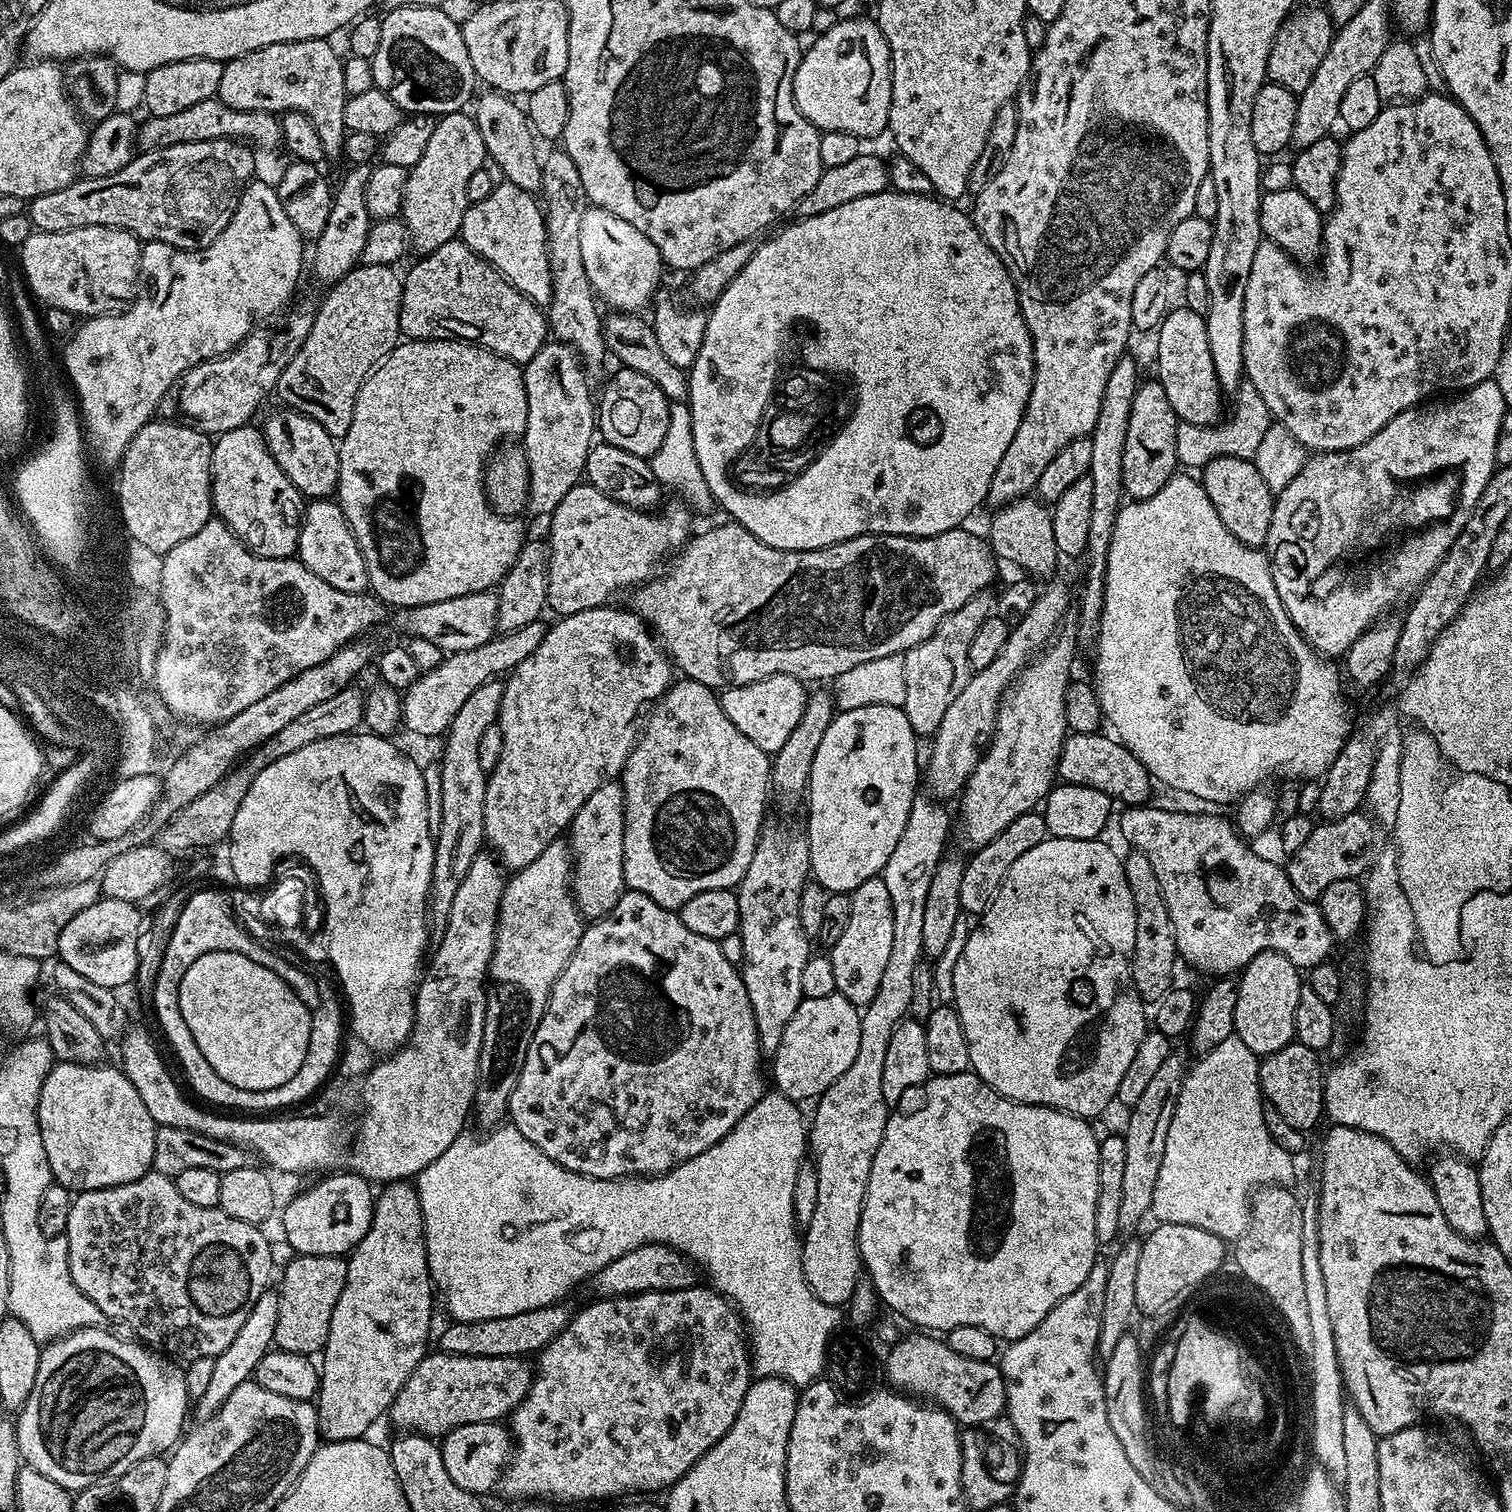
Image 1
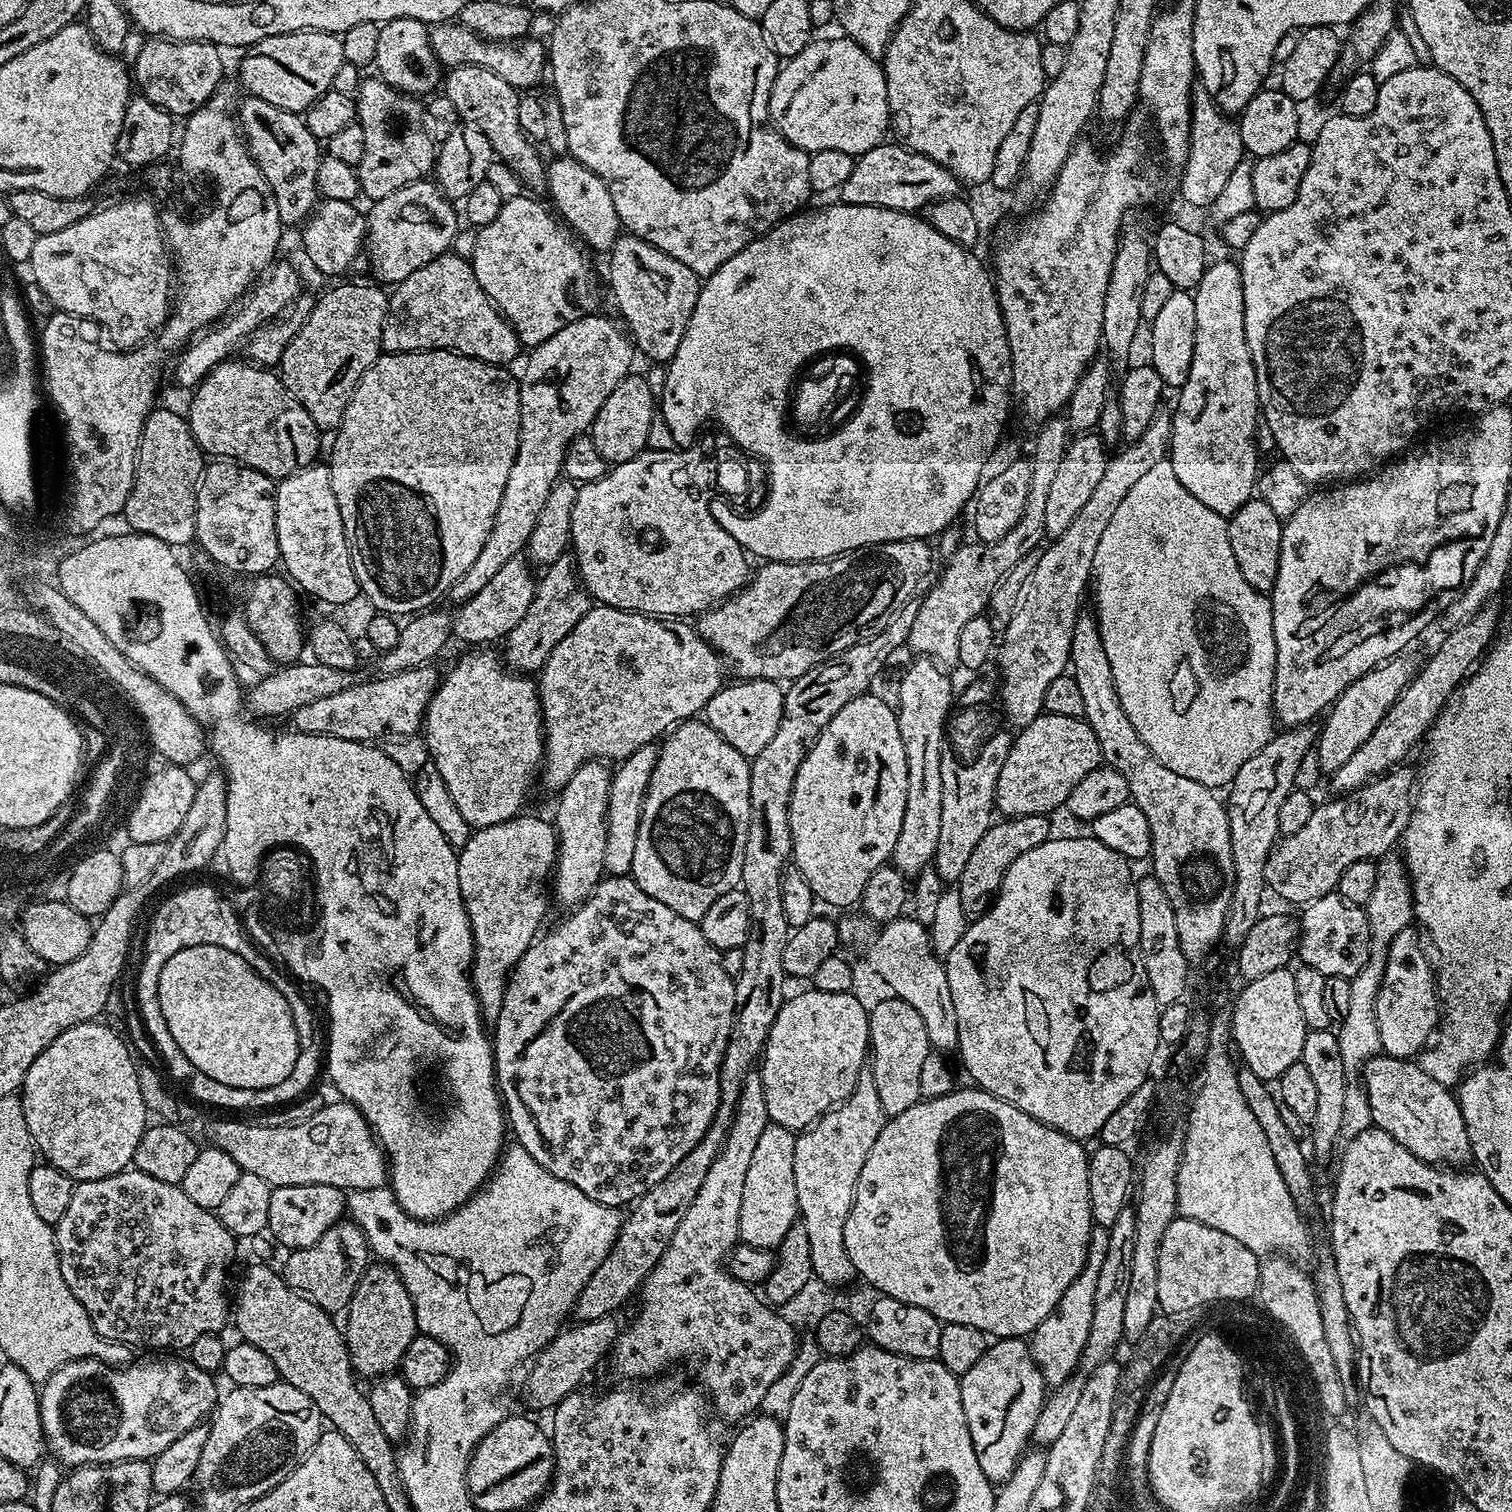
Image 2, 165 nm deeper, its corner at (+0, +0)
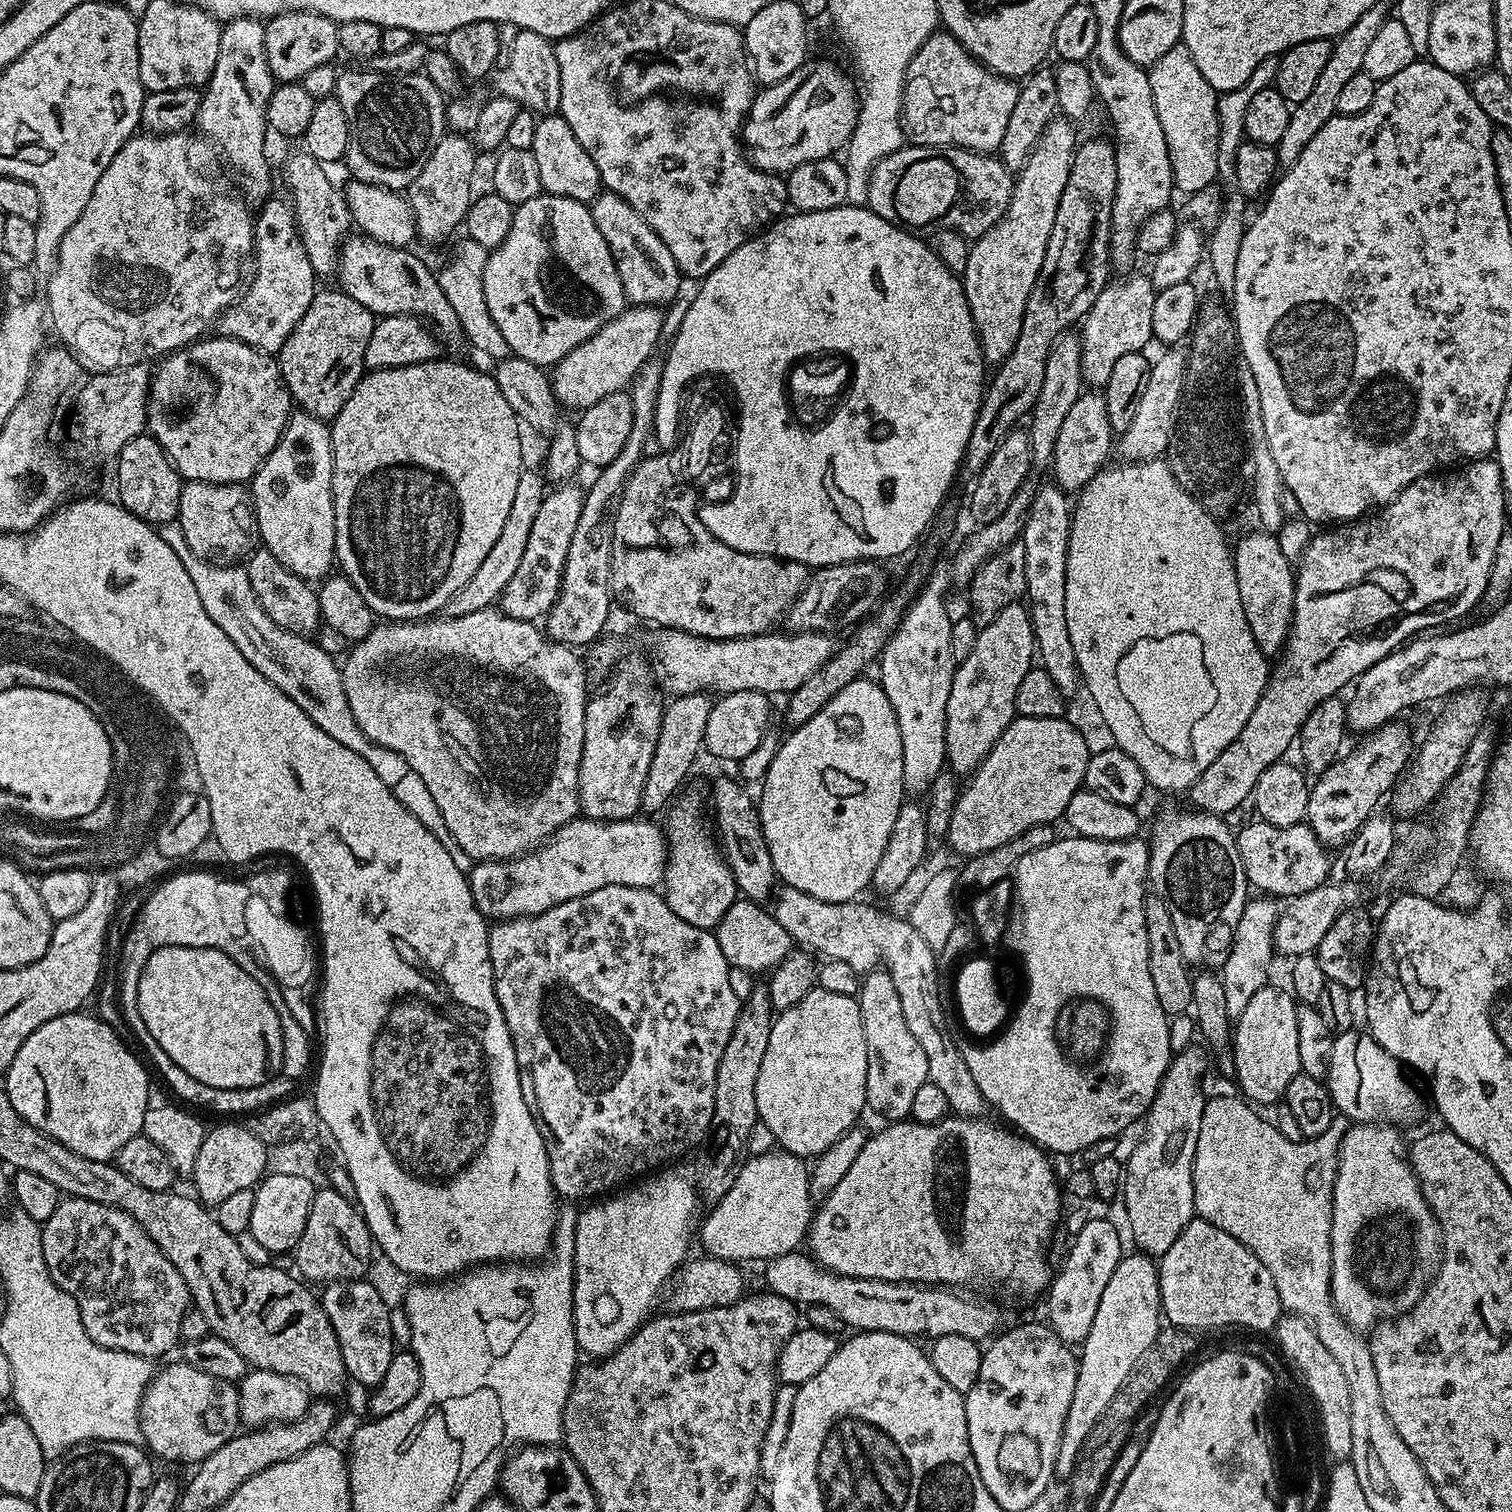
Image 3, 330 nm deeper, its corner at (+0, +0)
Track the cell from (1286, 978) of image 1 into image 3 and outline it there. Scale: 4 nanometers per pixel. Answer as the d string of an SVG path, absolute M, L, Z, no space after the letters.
M1266 986L1246 1002L1246 1010L1234 1024L1234 1043L1230 1051L1236 1064L1234 1079L1240 1083L1243 1099L1253 1105L1275 1106L1283 1101L1290 1078L1302 1071L1298 1058L1297 1001L1291 991Z

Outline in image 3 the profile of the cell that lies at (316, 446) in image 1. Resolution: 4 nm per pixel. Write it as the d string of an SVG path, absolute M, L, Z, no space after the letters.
M201 338L188 345L187 348L179 349L159 361L160 369L152 372L152 383L148 389L148 422L146 425L147 435L153 436L162 446L162 450L168 459L175 466L185 481L201 480L207 484L244 484L251 481L252 475L262 466L262 462L278 446L280 435L284 433L284 428L288 425L288 417L294 411L294 401L284 385L284 379L280 373L280 362L275 355L267 352L260 352L256 348L251 348L248 344L243 344L237 340L227 338L215 338L208 340Z

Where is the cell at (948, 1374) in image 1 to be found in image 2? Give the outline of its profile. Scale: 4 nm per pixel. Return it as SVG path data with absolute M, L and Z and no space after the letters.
M1000 1338L989 1343L986 1354L982 1354L975 1366L970 1366L970 1370L960 1377L960 1393L962 1410L966 1410L966 1422L974 1442L974 1454L978 1454L978 1466L982 1466L982 1474L986 1474L993 1485L999 1486L1010 1478L1018 1466L1032 1439L1034 1422L1038 1422L1038 1416L1044 1409L1046 1385L1032 1357L1029 1341L1024 1338Z

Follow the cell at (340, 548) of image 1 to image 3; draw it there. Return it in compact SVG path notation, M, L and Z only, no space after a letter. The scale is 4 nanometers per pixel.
M293 411L278 446L252 475L250 495L259 543L304 580L323 581L336 564L331 427L309 412Z

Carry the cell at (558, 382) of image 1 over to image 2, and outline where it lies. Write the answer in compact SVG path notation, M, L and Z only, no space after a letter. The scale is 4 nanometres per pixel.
M601 314L591 316L580 316L570 326L562 326L558 334L553 334L546 338L537 348L531 349L527 354L528 361L524 364L524 377L519 377L520 386L520 441L518 442L518 454L514 458L514 466L510 466L510 478L506 478L506 490L502 490L502 502L498 502L498 514L494 514L494 526L490 526L490 538L482 545L482 551L478 553L478 558L474 558L474 566L450 586L446 600L452 606L464 604L510 558L521 555L528 547L530 534L534 534L534 525L538 523L538 514L550 494L550 490L556 485L557 480L561 479L564 470L564 459L566 450L574 438L585 435L591 429L594 418L598 410L602 410L602 402L610 398L614 391L614 386L622 382L633 371L632 356L634 357L634 345L629 333L615 319L607 320Z

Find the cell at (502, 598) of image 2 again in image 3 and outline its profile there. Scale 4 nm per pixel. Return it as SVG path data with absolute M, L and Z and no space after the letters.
M565 482L545 495L542 507L534 518L534 527L530 529L530 542L526 542L522 563L514 573L514 578L510 578L506 590L502 590L498 601L500 611L510 618L539 621L547 616L550 606L554 606L560 597L566 550L570 550L570 538L574 535L574 526L578 526L578 514L582 514L584 494L585 489L579 488L576 482Z

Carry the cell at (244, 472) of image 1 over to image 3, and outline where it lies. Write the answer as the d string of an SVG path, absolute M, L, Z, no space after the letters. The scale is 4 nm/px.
M190 480L184 484L182 498L178 502L176 519L182 526L182 538L190 545L190 550L211 564L218 566L239 565L257 547L256 515L252 509L252 497L244 484L207 484L201 480Z

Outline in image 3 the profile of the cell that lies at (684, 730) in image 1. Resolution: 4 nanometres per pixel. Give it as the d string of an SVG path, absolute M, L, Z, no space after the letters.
M683 796L667 809L668 860L664 864L662 895L670 910L674 910L682 922L715 930L718 922L722 922L722 914L726 914L726 910L730 910L730 906L738 899L738 889L732 871L724 861L717 833L709 817L708 820L704 817L704 808L700 805L699 798Z

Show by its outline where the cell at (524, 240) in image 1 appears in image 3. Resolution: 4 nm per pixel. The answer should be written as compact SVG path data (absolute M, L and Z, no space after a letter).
M539 194L530 198L529 201L515 205L510 222L510 234L506 234L504 241L488 253L483 289L485 290L487 309L490 310L490 316L495 326L498 326L503 338L506 338L511 355L526 359L527 362L537 364L542 369L555 366L562 358L566 358L566 354L570 354L570 350L574 350L574 346L586 342L586 338L590 338L602 326L606 326L614 318L618 318L618 314L622 314L629 303L627 294L623 292L622 280L618 276L618 266L611 256L610 247L606 244L606 239L602 238L601 231L594 224L591 207L574 198L562 198L547 194Z

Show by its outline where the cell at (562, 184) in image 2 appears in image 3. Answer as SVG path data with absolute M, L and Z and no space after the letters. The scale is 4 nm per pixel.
M541 115L537 119L531 150L538 162L542 189L547 195L574 198L578 202L591 205L602 192L598 166L594 166L594 158L590 158L586 150L582 150L582 142L574 138L574 130L570 130L570 122L566 122L564 116Z

